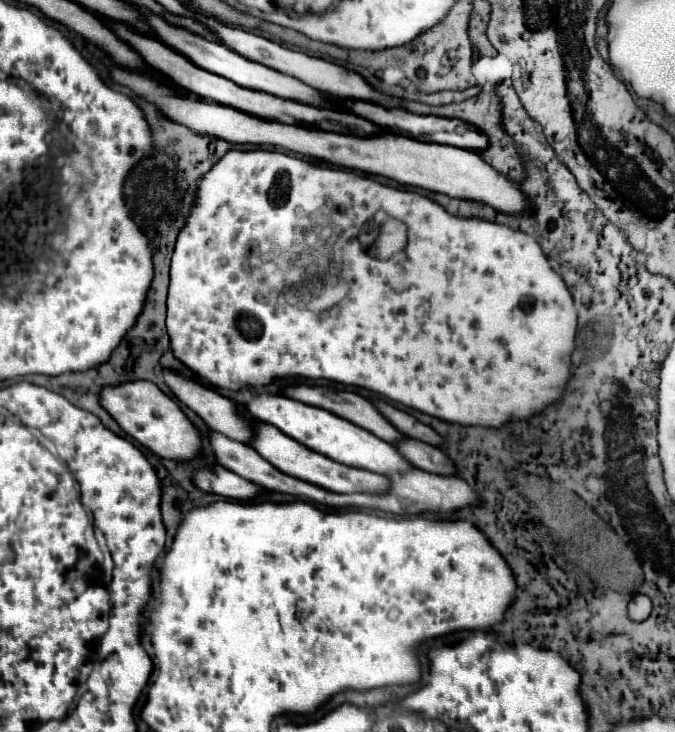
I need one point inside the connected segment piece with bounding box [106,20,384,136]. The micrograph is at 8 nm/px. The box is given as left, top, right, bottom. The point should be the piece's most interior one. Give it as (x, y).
(180, 70)

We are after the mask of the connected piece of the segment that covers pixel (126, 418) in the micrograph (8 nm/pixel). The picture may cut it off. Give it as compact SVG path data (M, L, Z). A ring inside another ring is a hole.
M132 380L120 386L108 386L102 390L102 406L112 414L126 434L130 434L144 448L152 450L156 456L174 462L190 462L200 458L202 434L198 426L154 382Z

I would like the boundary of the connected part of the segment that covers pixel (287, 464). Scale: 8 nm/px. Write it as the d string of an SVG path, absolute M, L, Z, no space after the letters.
M258 422L258 426L256 426L254 448L256 448L256 452L262 454L262 458L266 458L270 464L274 464L278 470L286 472L288 476L318 484L320 488L330 488L330 492L376 492L376 490L382 492L382 488L386 488L384 476L362 470L362 468L352 468L352 466L344 466L340 462L334 462L334 460L302 446L300 442L284 436L278 428L274 428L266 422Z

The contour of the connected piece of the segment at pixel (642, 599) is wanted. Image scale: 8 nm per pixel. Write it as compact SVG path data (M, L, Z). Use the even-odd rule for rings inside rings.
M636 594L628 604L628 614L636 622L646 620L650 616L650 612L652 612L652 600L646 594Z

